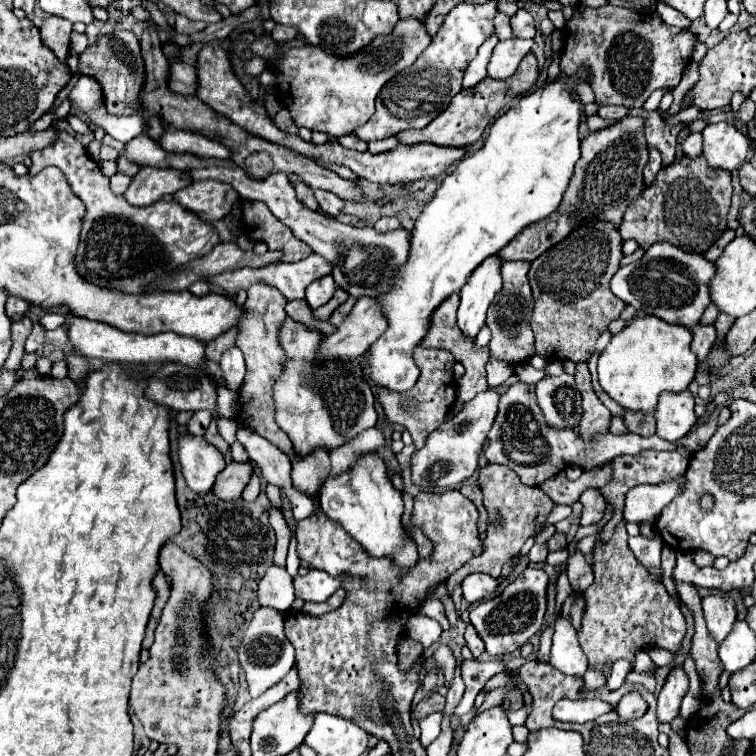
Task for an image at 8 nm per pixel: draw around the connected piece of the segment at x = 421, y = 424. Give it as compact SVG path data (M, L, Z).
M418 346L414 350L414 360L416 360L416 366L422 372L420 378L418 378L418 384L410 392L402 392L402 394L380 388L378 402L382 404L388 422L408 428L414 446L420 448L420 446L424 446L426 436L430 432L434 432L444 422L450 406L454 404L454 400L456 400L456 382L454 382L454 376L452 376L454 358L448 354L448 350Z

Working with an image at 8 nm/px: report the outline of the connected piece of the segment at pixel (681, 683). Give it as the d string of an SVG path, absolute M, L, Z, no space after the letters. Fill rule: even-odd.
M674 666L658 696L658 722L672 722L678 716L678 708L686 692L688 676L682 666Z

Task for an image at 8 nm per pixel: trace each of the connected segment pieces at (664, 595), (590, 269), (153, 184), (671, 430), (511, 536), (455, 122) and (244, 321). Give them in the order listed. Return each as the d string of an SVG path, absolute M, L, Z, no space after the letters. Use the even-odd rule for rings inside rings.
M626 522L616 526L610 542L596 546L592 568L594 582L582 592L586 610L582 616L582 628L578 632L578 642L592 668L602 670L608 676L610 666L618 658L634 662L634 652L648 646L678 650L686 632L686 620L680 612L680 602L672 598L664 584L654 580L642 564L638 564L628 548Z
M582 224L560 244L548 248L530 262L528 280L534 294L532 330L536 336L536 354L562 362L588 362L596 338L608 324L620 318L626 304L610 290L610 278L620 268L622 236L614 224Z
M140 168L124 196L134 206L150 206L164 194L174 194L190 182L192 176L188 172L174 168Z
M686 390L680 394L664 392L658 400L656 434L668 442L676 442L688 434L690 426L696 422L694 396Z
M488 464L480 470L480 488L484 492L484 506L488 510L488 530L486 530L486 540L484 540L484 552L472 560L468 560L458 572L454 572L448 580L446 580L446 588L452 594L454 588L468 576L474 572L484 572L490 574L494 578L500 576L502 566L520 552L520 548L524 546L524 542L536 532L536 522L538 518L542 518L542 522L546 520L546 516L550 514L550 510L554 508L554 502L540 490L540 488L528 488L524 486L516 472L512 472L506 466L498 466L498 464Z
M534 52L526 54L524 60L520 62L518 70L508 78L508 80L492 80L492 78L484 78L482 82L478 82L472 88L466 88L462 92L458 92L454 96L454 100L448 104L448 108L436 116L426 128L422 130L404 130L400 134L396 134L396 138L402 144L420 144L420 142L428 142L428 144L436 144L436 146L456 146L456 148L466 148L470 144L474 144L476 140L480 140L482 132L486 130L486 126L508 108L508 104L530 92L532 86L538 80L538 60L534 56Z
M252 284L248 288L248 298L244 302L244 314L238 322L238 338L236 346L244 352L246 358L246 380L240 388L240 398L238 398L238 418L244 422L248 428L270 440L274 446L278 446L284 454L292 456L292 444L286 432L276 424L274 420L274 398L272 398L272 386L278 382L282 370L284 370L284 350L278 342L280 328L284 324L286 312L284 312L284 296L268 286L268 284Z

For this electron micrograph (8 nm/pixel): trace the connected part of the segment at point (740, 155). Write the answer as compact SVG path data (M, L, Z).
M730 122L710 124L702 132L702 136L704 136L704 150L702 152L712 168L734 170L748 158L750 142Z

